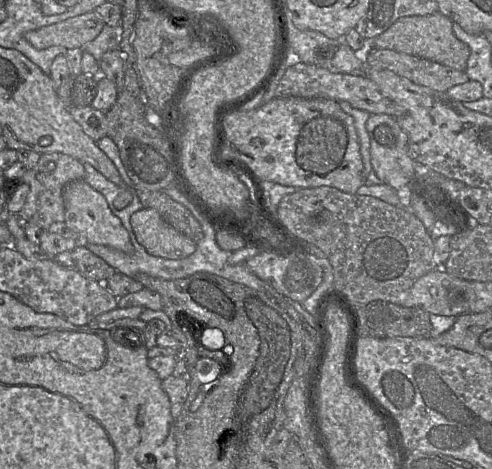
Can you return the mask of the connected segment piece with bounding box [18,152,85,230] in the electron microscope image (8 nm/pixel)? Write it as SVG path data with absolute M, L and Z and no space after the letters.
M63 153L41 154L38 163L32 169L27 169L22 182L29 185L30 190L27 200L18 213L27 223L32 223L47 230L54 222L63 222L64 200L63 191L65 186L75 180L83 180L85 174L83 163Z

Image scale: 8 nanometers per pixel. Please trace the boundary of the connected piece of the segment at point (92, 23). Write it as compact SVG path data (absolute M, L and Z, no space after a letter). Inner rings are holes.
M92 11L29 31L25 34L25 39L39 50L52 46L82 48L99 35L104 25L99 15Z

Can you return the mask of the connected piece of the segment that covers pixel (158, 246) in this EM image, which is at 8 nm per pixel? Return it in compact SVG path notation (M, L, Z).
M153 208L133 213L130 223L137 241L152 256L182 259L197 248L197 243L169 225Z

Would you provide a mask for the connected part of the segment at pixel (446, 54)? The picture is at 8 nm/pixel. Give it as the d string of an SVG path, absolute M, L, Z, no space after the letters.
M439 10L425 16L406 16L396 20L386 31L372 40L365 39L361 51L354 51L365 56L371 48L389 49L409 55L425 58L458 71L466 71L470 48L459 40L452 29L453 22Z

